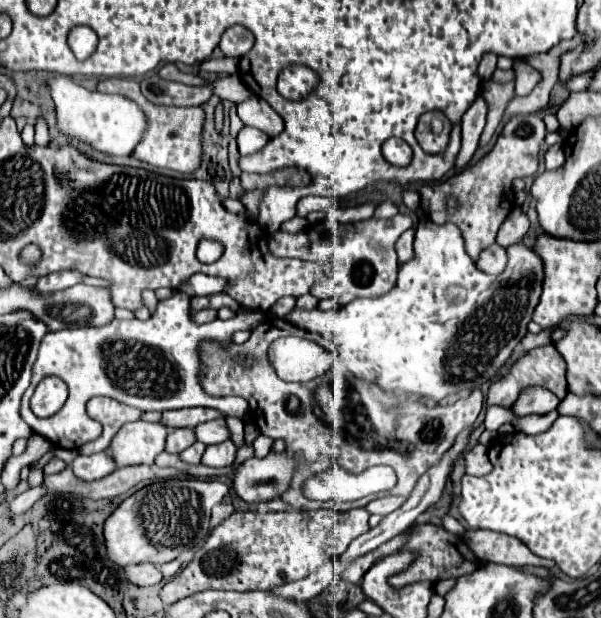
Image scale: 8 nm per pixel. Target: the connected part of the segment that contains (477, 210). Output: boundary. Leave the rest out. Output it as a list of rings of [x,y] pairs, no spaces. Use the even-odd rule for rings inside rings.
[[[523,114],[523,116],[513,116],[505,126],[503,132],[497,138],[495,148],[483,156],[475,166],[465,168],[463,172],[451,176],[449,180],[443,182],[433,182],[425,184],[419,194],[421,194],[421,206],[429,214],[429,220],[435,224],[443,224],[447,220],[455,222],[459,230],[463,232],[463,238],[467,240],[467,254],[477,260],[477,256],[495,244],[495,236],[503,220],[507,218],[513,202],[513,192],[511,192],[511,182],[515,178],[525,178],[537,172],[537,154],[539,146],[545,138],[547,130],[545,124],[539,116],[535,114]],[[455,196],[459,200],[459,212],[455,212],[451,218],[445,212],[445,198]]]

